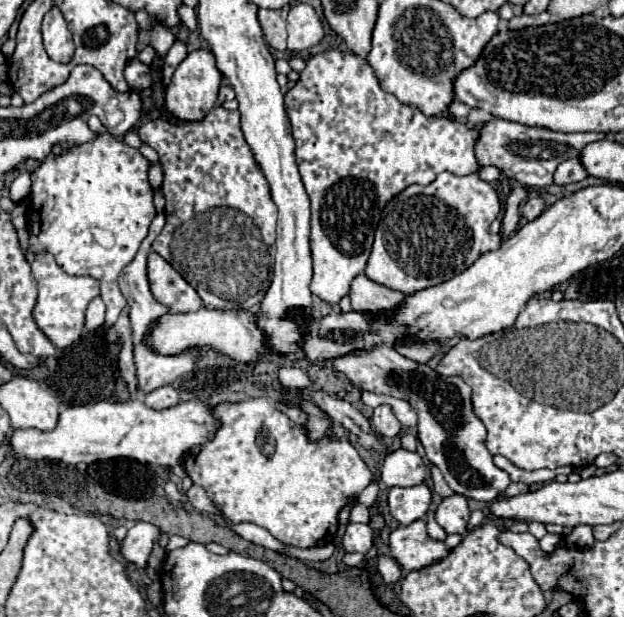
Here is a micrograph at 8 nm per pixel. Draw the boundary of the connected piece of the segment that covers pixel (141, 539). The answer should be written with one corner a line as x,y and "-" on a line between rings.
135,523
127,537
121,543
121,553
127,561
146,569
147,575
153,580
160,580
160,573
148,566
149,553
153,545
159,541
161,531
153,523

